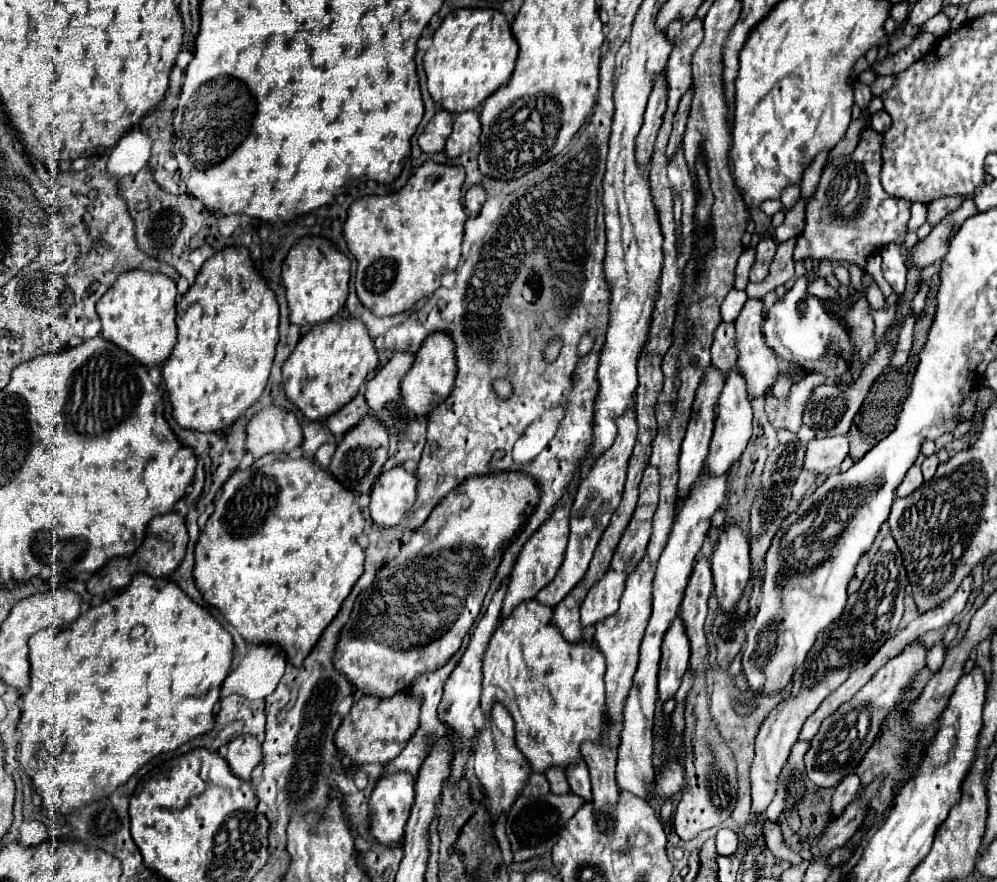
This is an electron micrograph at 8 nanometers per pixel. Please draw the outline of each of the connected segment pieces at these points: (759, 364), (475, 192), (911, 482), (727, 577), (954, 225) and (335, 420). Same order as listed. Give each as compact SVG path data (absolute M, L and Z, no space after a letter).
M748 300L740 312L740 316L736 318L734 326L736 326L736 348L738 348L738 360L736 360L736 368L742 374L742 378L746 380L746 390L750 400L764 396L772 384L778 378L780 366L778 366L778 358L772 350L768 350L764 338L762 338L762 300Z
M472 186L464 196L464 206L470 214L478 214L486 202L486 192L482 186Z
M914 464L908 472L906 472L906 476L904 476L904 480L902 480L902 484L896 488L896 496L898 498L902 498L902 496L908 496L908 494L912 494L920 484L922 484L924 480L922 480L922 472L920 472L920 466L918 464Z
M738 526L720 532L710 558L714 588L722 610L734 608L750 578L750 546L746 534Z
M966 198L958 210L950 212L942 222L938 222L932 232L918 240L916 246L912 248L912 254L910 254L910 262L912 266L916 268L926 268L930 264L934 264L936 260L942 260L946 250L948 250L948 242L950 238L960 230L960 226L970 218L974 216L978 210L974 206L974 200L972 198Z
M358 394L354 400L350 400L342 410L338 410L336 414L332 414L326 424L330 428L330 432L338 438L342 438L348 430L352 430L366 414L368 414L368 406L362 394Z

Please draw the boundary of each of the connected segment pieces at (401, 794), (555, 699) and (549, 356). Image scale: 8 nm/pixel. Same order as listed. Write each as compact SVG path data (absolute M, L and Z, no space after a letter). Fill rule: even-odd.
M408 772L384 774L370 796L370 832L384 846L402 842L404 826L414 804L414 784L416 780Z
M528 600L496 628L484 652L482 668L482 702L480 708L488 714L492 702L502 702L516 724L516 746L530 760L534 772L546 772L550 766L566 766L582 760L580 744L586 740L600 740L608 730L604 714L604 680L602 656L592 640L572 644L564 640L562 632L552 622L552 608L538 600Z
M552 338L552 340L544 346L544 360L546 360L546 362L554 362L554 360L558 358L560 346L562 346L560 338Z

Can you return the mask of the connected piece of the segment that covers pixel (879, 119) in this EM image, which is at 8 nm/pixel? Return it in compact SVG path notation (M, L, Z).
M882 110L882 112L876 112L876 114L872 114L872 118L870 118L870 126L872 126L872 130L876 130L876 132L886 132L888 128L890 128L890 116Z

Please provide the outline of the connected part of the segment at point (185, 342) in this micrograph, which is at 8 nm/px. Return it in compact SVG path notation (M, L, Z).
M224 248L202 266L192 288L176 306L178 340L162 366L172 416L184 430L220 432L232 426L264 392L278 344L278 302L264 278L254 270L246 248Z

